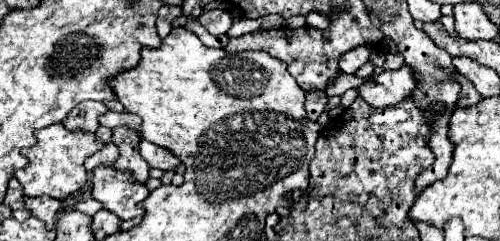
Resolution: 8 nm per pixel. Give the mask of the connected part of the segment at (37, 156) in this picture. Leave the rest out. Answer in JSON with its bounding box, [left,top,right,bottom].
[16,123,102,199]

